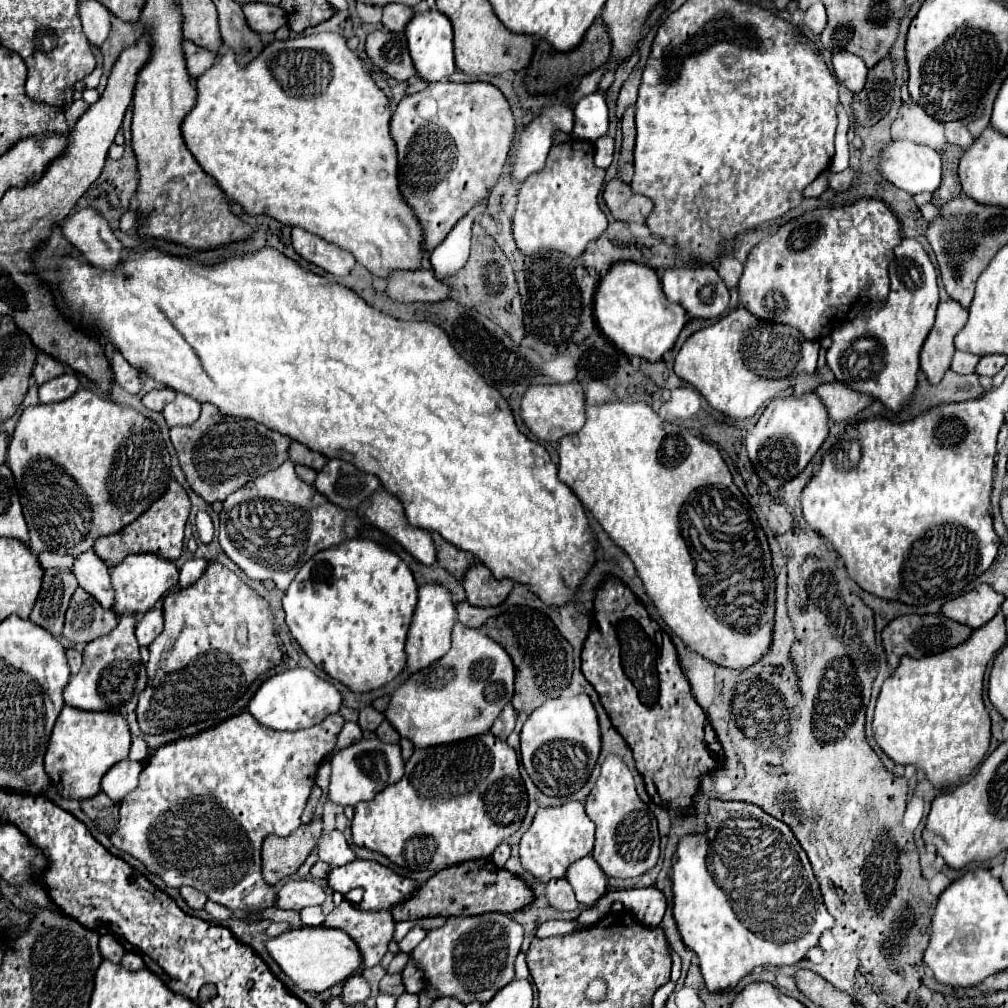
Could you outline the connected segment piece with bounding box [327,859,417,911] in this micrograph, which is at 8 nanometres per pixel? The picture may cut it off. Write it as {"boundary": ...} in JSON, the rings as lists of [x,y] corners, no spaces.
{"boundary":[[[355,859],[355,861],[351,861],[351,863],[343,865],[343,867],[331,869],[329,875],[327,875],[327,883],[329,883],[329,887],[331,887],[333,891],[339,891],[339,893],[343,893],[343,895],[349,893],[349,891],[355,889],[355,887],[361,887],[365,893],[363,893],[363,899],[361,899],[359,907],[365,909],[365,911],[389,909],[389,907],[401,903],[403,899],[407,899],[407,897],[415,891],[415,887],[417,887],[417,883],[415,883],[413,879],[401,877],[401,875],[397,875],[395,871],[391,871],[389,867],[383,867],[383,865],[377,863],[377,861],[363,861],[363,859]]]}

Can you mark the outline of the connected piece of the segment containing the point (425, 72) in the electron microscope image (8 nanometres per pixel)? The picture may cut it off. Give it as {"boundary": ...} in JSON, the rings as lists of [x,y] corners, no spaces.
{"boundary":[[[431,9],[427,13],[415,13],[415,19],[405,27],[405,37],[409,43],[409,55],[413,59],[413,67],[417,71],[417,77],[435,83],[449,79],[451,73],[455,71],[455,55],[453,55],[453,29],[449,19]]]}

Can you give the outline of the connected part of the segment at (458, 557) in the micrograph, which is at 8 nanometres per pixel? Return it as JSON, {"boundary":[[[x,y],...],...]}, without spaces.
{"boundary":[[[431,533],[433,541],[435,541],[435,549],[437,549],[437,565],[451,571],[453,577],[461,579],[465,575],[465,571],[469,569],[469,565],[473,563],[473,555],[465,553],[461,549],[457,549],[455,545],[447,543],[441,535]]]}

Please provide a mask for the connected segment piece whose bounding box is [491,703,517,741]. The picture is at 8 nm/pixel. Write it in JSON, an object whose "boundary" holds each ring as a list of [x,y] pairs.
{"boundary":[[[509,703],[509,705],[499,713],[499,717],[495,719],[495,723],[493,723],[493,727],[491,727],[491,733],[493,733],[495,737],[499,737],[501,741],[505,741],[505,739],[509,737],[509,733],[513,731],[513,727],[515,727],[515,719],[517,719],[517,713],[515,713],[513,705]]]}

